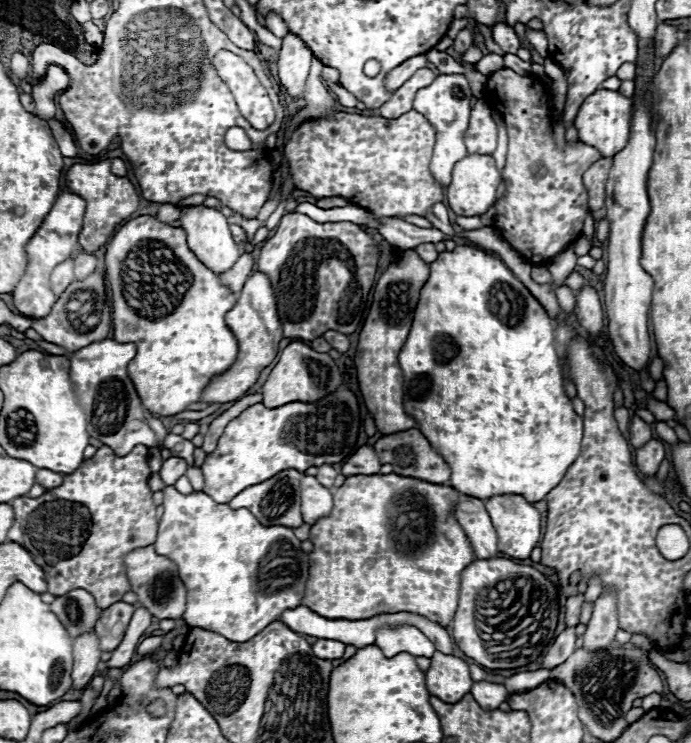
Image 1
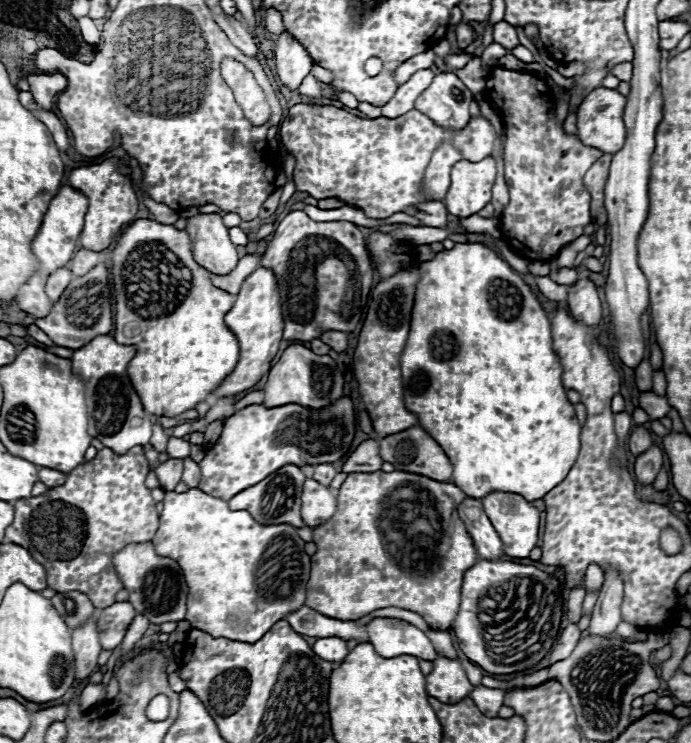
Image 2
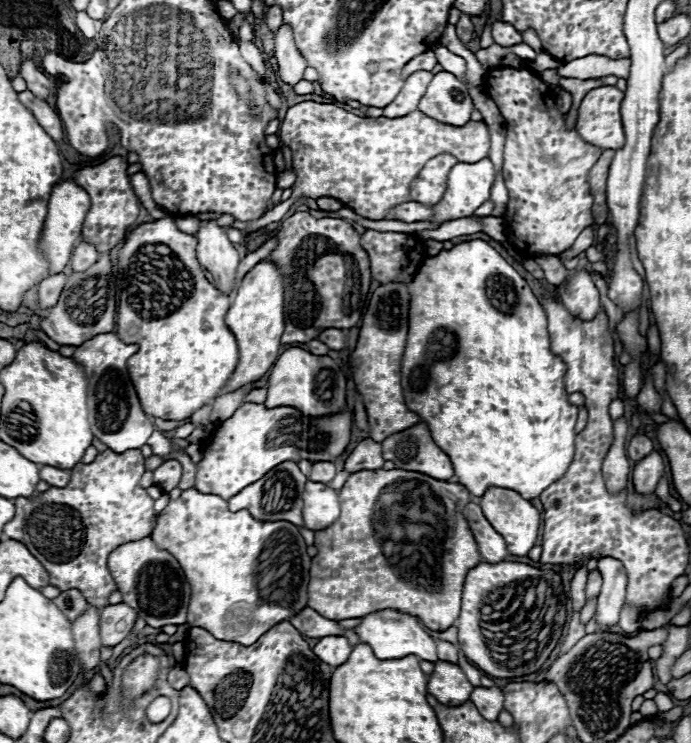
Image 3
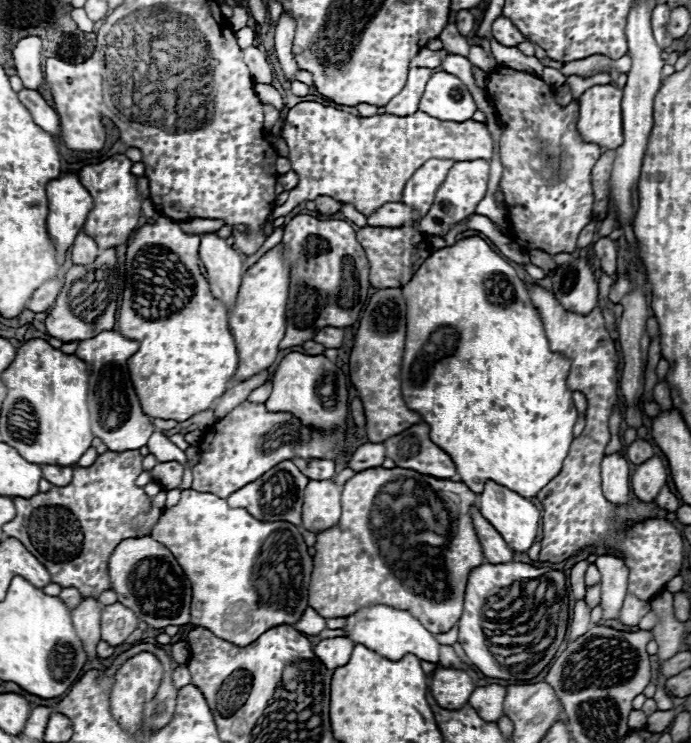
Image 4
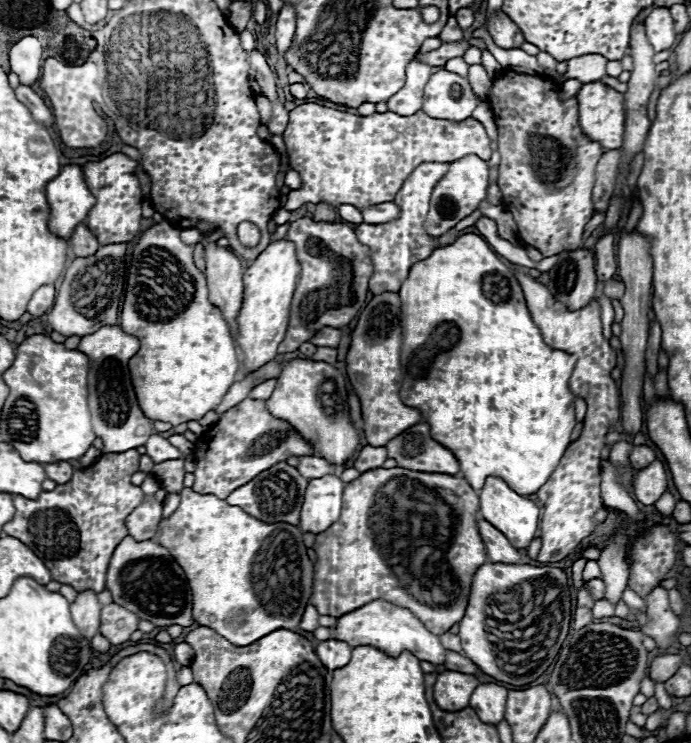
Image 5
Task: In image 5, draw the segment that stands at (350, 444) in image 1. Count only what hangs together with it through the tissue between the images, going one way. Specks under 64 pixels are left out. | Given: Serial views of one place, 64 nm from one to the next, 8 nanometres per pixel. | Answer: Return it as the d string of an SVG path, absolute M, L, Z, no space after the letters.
M242 400L238 406L226 410L220 420L212 426L206 452L196 460L196 482L192 486L198 494L214 494L218 498L226 498L238 486L244 486L262 470L288 460L290 456L310 456L314 450L306 444L292 426L274 418L262 400Z

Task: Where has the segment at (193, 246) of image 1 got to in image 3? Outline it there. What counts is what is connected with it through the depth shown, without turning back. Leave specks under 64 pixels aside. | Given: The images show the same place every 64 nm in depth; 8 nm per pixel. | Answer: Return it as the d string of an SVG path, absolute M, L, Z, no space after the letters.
M206 220L196 238L198 262L214 276L216 290L230 296L236 290L236 270L240 262L234 244L228 240L224 228L216 226L214 220Z

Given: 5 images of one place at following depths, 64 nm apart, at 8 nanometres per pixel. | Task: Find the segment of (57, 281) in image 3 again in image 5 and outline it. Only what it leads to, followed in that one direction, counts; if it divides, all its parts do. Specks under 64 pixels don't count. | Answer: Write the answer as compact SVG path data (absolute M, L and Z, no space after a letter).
M54 284L42 286L42 288L32 296L32 300L28 302L28 312L30 312L34 318L46 314L46 312L54 306L54 294L56 294Z

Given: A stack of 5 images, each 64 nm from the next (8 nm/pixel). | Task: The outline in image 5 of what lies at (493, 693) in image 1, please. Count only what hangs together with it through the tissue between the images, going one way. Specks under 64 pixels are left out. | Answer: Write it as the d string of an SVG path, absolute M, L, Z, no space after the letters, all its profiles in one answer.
M480 684L470 698L470 708L476 710L482 722L498 724L504 720L506 696L508 696L508 690L504 686Z

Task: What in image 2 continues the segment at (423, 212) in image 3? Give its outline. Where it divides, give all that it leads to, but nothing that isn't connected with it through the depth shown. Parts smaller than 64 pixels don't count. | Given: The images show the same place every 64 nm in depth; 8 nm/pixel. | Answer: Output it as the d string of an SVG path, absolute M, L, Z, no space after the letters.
M424 202L424 204L414 204L406 210L402 210L404 214L408 216L414 216L418 218L422 224L426 226L432 226L432 228L438 228L438 226L444 226L446 224L446 208L442 206L442 202Z

